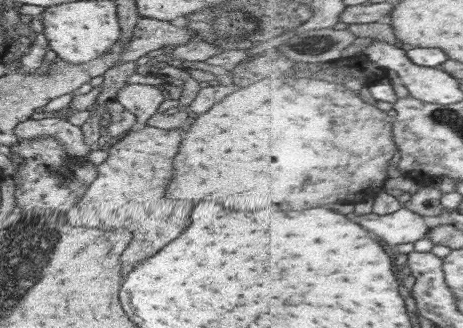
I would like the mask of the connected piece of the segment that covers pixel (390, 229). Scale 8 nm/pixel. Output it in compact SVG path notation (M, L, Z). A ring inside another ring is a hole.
M390 188L386 192L394 198L398 198L398 202L402 204L400 210L387 215L370 212L358 216L360 220L358 218L354 218L354 220L390 245L408 244L427 238L431 229L426 218L405 207L405 203L411 199L411 195Z

